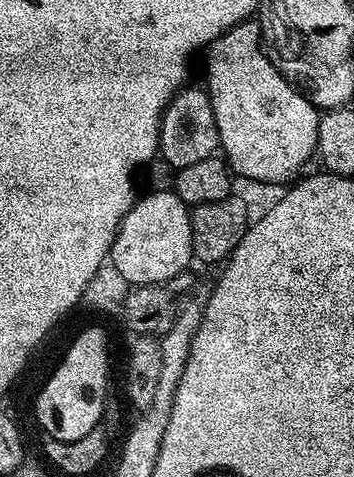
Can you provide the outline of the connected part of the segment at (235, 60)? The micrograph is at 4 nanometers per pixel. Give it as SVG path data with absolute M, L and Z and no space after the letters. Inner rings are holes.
M239 21L208 46L206 92L229 170L252 181L287 186L301 176L300 168L317 152L322 113L274 67L262 48L261 26L254 22Z

